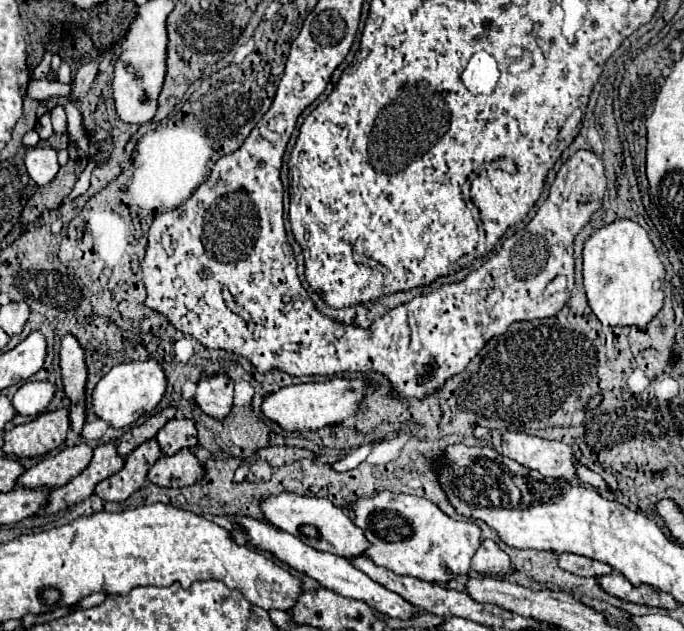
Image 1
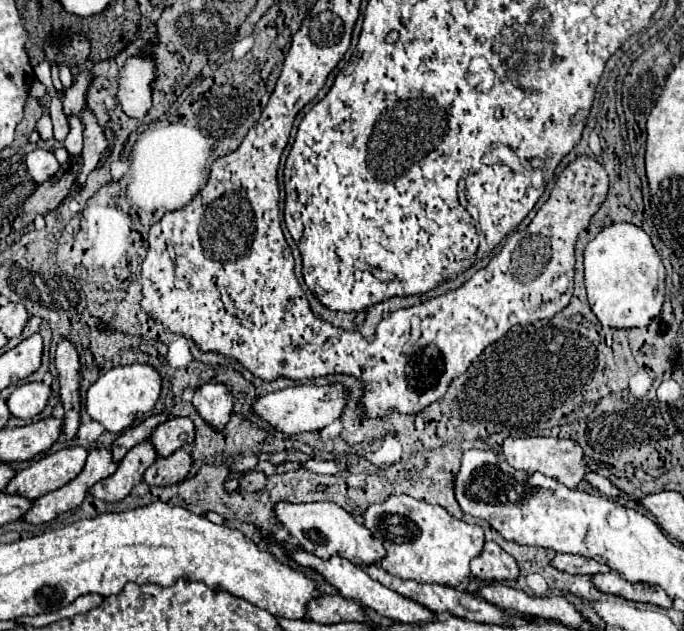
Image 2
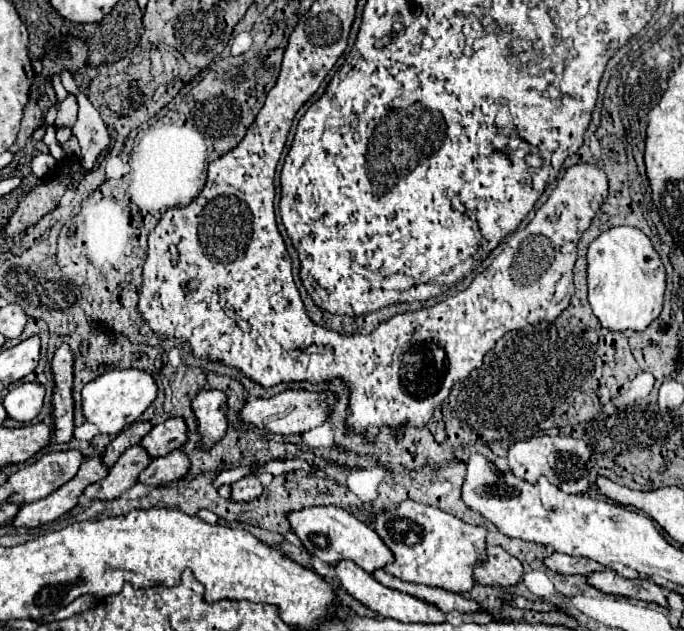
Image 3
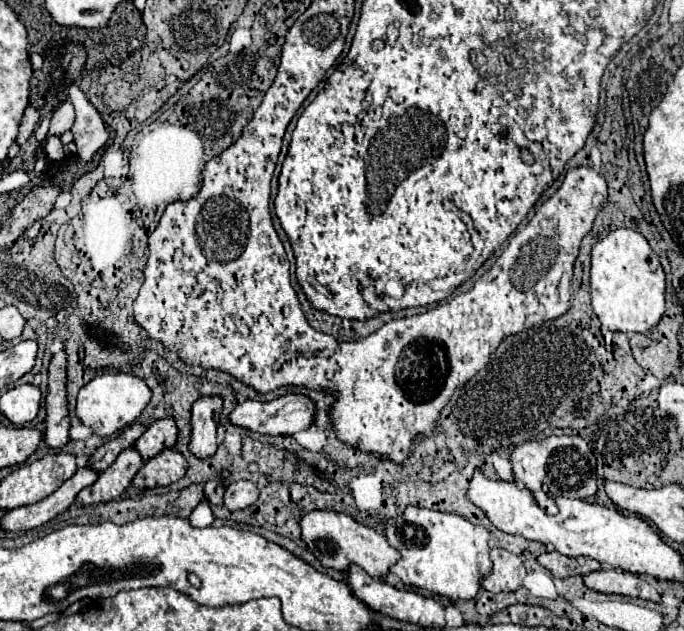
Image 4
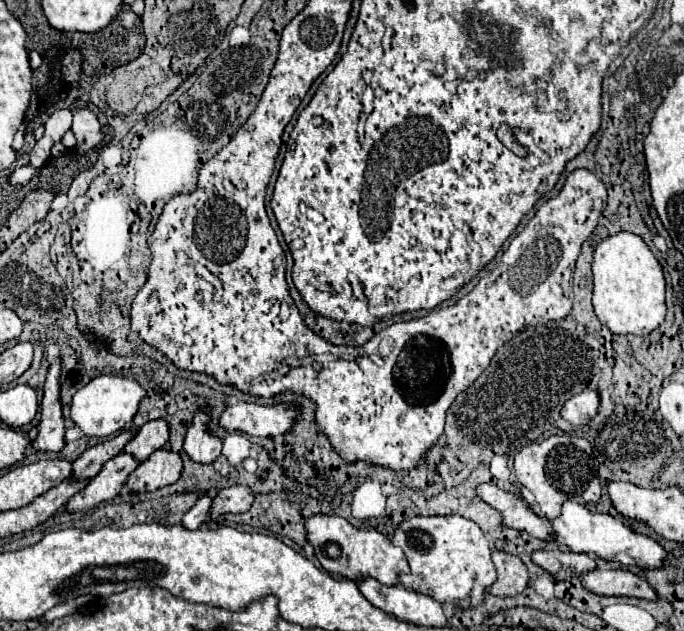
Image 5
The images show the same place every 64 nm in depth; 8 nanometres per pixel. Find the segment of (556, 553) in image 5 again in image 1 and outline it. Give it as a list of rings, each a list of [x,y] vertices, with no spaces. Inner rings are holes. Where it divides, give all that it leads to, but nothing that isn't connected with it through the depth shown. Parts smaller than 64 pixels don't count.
[[[560,554],[558,564],[560,564],[560,568],[564,568],[566,572],[572,572],[576,576],[602,576],[602,574],[612,572],[612,568],[608,564],[596,562],[592,558],[578,556],[578,554]]]

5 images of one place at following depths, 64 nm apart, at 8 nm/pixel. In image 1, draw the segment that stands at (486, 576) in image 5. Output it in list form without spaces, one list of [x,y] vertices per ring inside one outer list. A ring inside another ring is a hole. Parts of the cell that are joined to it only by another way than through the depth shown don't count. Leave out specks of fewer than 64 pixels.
[[[378,492],[374,498],[362,498],[352,506],[356,518],[356,526],[364,530],[366,538],[370,540],[370,548],[366,550],[368,558],[376,566],[384,566],[398,576],[412,576],[424,582],[448,582],[452,576],[468,574],[470,560],[480,546],[482,530],[474,522],[460,522],[446,516],[434,502],[410,494],[394,494],[394,492]]]

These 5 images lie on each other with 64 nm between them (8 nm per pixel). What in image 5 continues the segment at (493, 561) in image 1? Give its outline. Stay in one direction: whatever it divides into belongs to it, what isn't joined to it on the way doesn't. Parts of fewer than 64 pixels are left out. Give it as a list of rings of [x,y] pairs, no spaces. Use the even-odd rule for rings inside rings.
[[[492,552],[494,566],[498,570],[498,580],[488,588],[494,596],[516,596],[528,588],[528,570],[518,556],[508,552]]]

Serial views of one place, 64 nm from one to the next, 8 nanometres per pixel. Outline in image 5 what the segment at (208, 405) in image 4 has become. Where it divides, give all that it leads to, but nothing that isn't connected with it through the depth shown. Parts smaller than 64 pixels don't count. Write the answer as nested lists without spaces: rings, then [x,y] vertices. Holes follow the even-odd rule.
[[[198,410],[184,438],[184,452],[190,456],[192,462],[198,464],[212,464],[222,450],[222,440],[206,430],[208,420],[210,416],[204,410]]]

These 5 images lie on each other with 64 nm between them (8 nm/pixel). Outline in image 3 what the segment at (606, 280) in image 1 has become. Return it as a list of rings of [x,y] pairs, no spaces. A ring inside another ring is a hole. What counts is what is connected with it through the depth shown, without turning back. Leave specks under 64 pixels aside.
[[[632,226],[602,232],[588,248],[588,300],[600,324],[608,330],[646,330],[662,312],[666,274],[650,238]]]

